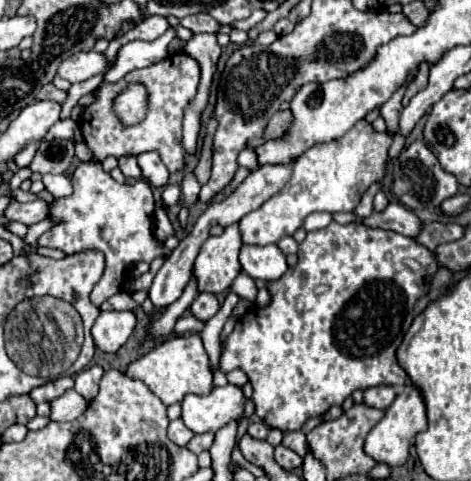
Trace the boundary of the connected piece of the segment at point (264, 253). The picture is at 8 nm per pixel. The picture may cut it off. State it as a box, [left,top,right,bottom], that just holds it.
[240,245,286,281]

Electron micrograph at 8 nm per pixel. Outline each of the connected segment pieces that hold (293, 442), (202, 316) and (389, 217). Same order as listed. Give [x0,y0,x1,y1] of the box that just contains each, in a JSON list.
[[282,431,306,457],[190,293,220,321],[362,203,422,237]]

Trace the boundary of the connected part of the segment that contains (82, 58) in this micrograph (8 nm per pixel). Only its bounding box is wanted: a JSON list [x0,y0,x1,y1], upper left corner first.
[58,51,114,83]

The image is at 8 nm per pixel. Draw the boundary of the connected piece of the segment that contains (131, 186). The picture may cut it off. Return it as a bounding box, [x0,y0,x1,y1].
[38,163,170,305]

